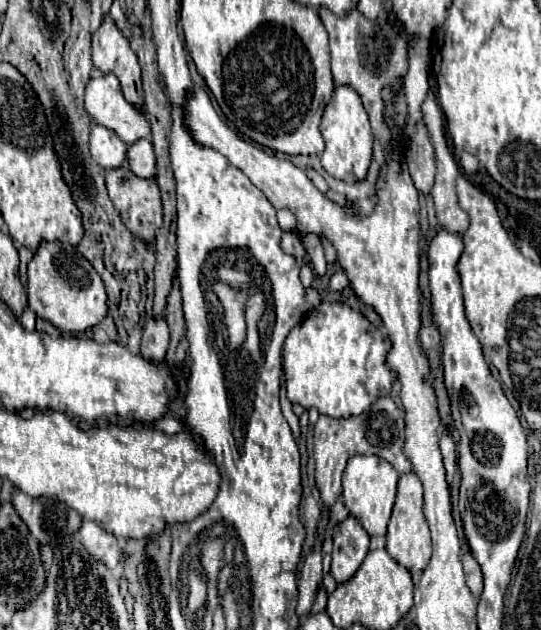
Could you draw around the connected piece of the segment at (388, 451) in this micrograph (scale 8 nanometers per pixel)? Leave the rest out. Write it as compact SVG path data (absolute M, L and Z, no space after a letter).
M389 396L379 398L371 408L367 408L359 416L349 416L341 420L335 420L331 416L319 416L315 424L315 462L317 462L315 478L317 478L317 486L321 490L321 498L327 508L331 508L341 494L341 474L345 470L349 456L375 454L391 462L399 474L411 472L411 464L403 456L403 442L405 442L403 416L405 412L397 408Z

